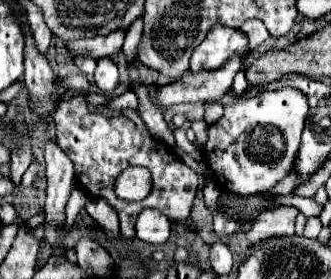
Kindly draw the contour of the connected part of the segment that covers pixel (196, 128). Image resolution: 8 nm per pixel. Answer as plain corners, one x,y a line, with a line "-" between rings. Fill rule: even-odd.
199,120
199,122
191,122
191,128
193,128
193,132
195,132
195,136
197,136
197,148
203,148
203,144
205,144
205,140
207,140
207,122
203,122
203,120

